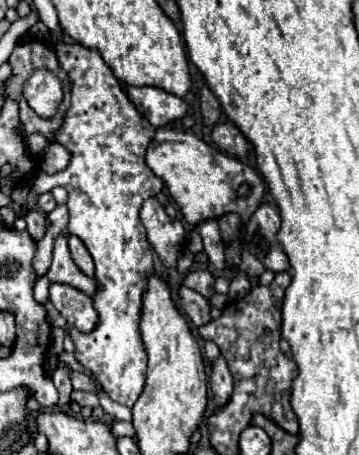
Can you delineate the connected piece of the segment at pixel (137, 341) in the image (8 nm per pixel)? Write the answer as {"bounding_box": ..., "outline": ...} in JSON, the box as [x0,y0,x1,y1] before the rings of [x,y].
{"bounding_box":[33,44,163,408],"outline":[[[57,44],[55,54],[59,58],[59,64],[67,70],[69,78],[73,80],[71,108],[67,112],[63,128],[59,130],[59,136],[55,138],[59,144],[63,144],[73,154],[73,158],[65,170],[51,174],[51,176],[39,176],[37,182],[33,184],[33,190],[37,190],[37,186],[43,186],[43,184],[55,184],[55,186],[63,186],[69,192],[67,230],[75,234],[77,238],[81,238],[81,242],[85,244],[85,248],[89,250],[95,262],[97,290],[91,296],[91,300],[95,304],[99,320],[91,332],[79,332],[77,328],[65,322],[65,318],[55,310],[51,302],[45,304],[47,320],[51,326],[63,328],[67,332],[67,336],[75,344],[77,362],[95,380],[99,380],[105,394],[117,404],[131,408],[141,396],[145,388],[145,380],[147,380],[147,352],[145,352],[141,332],[139,332],[139,320],[141,320],[139,314],[141,314],[141,294],[145,290],[145,280],[147,280],[147,274],[153,270],[153,256],[151,256],[151,244],[147,242],[147,236],[145,236],[145,228],[139,220],[139,208],[147,198],[157,196],[157,192],[161,192],[163,188],[161,178],[157,178],[145,166],[145,150],[149,142],[153,140],[155,126],[151,126],[127,100],[121,82],[115,78],[111,68],[103,62],[103,58],[95,50],[89,50],[81,44]]]}

